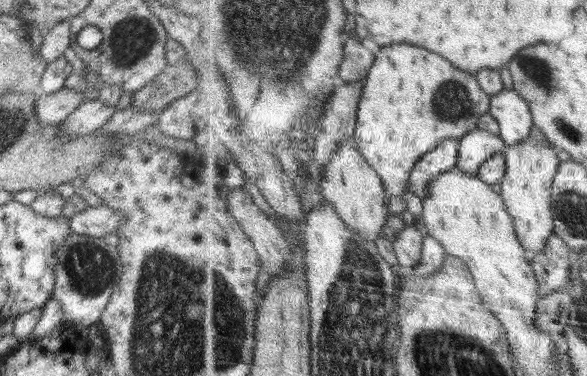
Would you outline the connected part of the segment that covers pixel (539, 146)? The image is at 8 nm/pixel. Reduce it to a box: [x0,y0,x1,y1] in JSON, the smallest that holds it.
[501,138,562,255]

